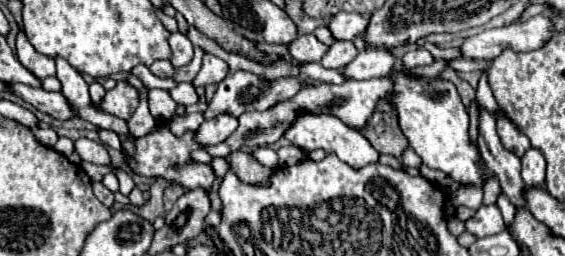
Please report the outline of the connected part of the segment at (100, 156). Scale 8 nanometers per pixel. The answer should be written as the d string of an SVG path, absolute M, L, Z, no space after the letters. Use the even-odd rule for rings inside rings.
M80 138L74 142L74 146L76 146L76 152L80 154L80 158L84 162L90 162L96 166L110 166L110 162L112 162L108 150L98 142L92 142L88 138Z

